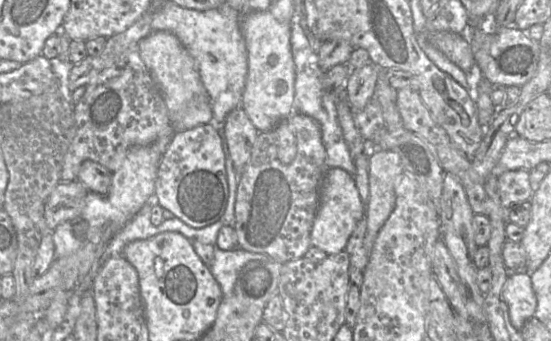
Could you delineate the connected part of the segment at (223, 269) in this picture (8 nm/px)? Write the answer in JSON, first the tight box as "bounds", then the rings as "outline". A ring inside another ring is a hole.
{"bounds":[209,246,270,296],"outline":[[[214,246],[214,260],[209,269],[218,282],[223,296],[233,292],[234,285],[240,270],[252,260],[267,261],[270,257],[263,254],[252,253],[238,248],[224,251]]]}

